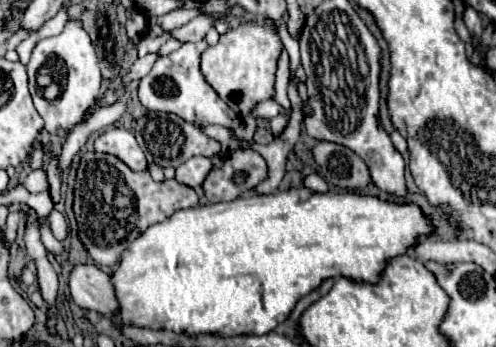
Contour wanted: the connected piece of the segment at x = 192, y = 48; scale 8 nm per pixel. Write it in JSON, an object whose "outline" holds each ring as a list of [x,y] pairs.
{"outline":[[[196,41],[196,43],[184,43],[178,51],[158,57],[152,71],[142,77],[140,87],[138,87],[138,97],[140,103],[148,111],[164,111],[164,113],[174,113],[182,117],[184,121],[198,125],[198,127],[208,127],[208,125],[222,125],[228,129],[238,129],[242,123],[242,117],[230,109],[218,93],[206,83],[204,75],[200,73],[200,53],[206,49],[206,41]]]}

